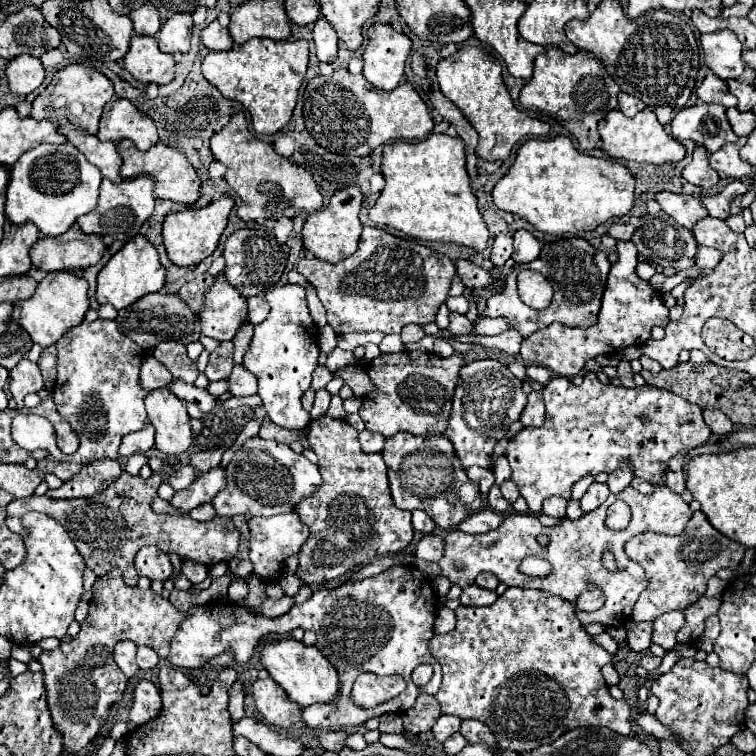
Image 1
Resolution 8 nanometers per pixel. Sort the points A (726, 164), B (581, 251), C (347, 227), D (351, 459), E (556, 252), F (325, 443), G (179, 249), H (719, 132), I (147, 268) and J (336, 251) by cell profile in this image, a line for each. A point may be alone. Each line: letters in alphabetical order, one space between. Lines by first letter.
A
B E
C J
D F
G
H
I

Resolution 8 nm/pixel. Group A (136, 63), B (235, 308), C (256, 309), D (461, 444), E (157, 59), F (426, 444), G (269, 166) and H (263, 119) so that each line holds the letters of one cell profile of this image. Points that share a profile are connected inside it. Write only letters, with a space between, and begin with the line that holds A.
A E
B
C
D
F
G
H

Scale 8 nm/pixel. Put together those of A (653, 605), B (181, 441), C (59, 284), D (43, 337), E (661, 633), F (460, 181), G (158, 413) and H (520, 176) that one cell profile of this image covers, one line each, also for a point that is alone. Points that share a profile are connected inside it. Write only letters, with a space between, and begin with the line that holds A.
A
B G
C D
E
F
H

